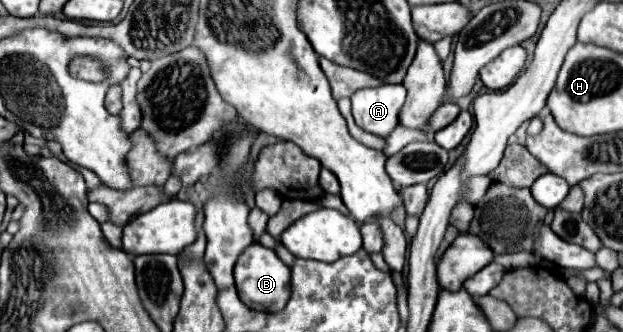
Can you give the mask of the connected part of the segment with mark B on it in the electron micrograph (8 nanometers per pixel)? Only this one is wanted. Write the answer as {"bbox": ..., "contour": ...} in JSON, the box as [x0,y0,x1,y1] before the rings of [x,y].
{"bbox":[235,242,291,312],"contour":[[[257,242],[251,244],[247,250],[243,250],[235,264],[235,286],[239,298],[243,300],[243,304],[247,304],[253,310],[263,310],[263,312],[281,310],[291,296],[289,278],[291,278],[289,266],[285,266],[271,248],[265,248]]]}

